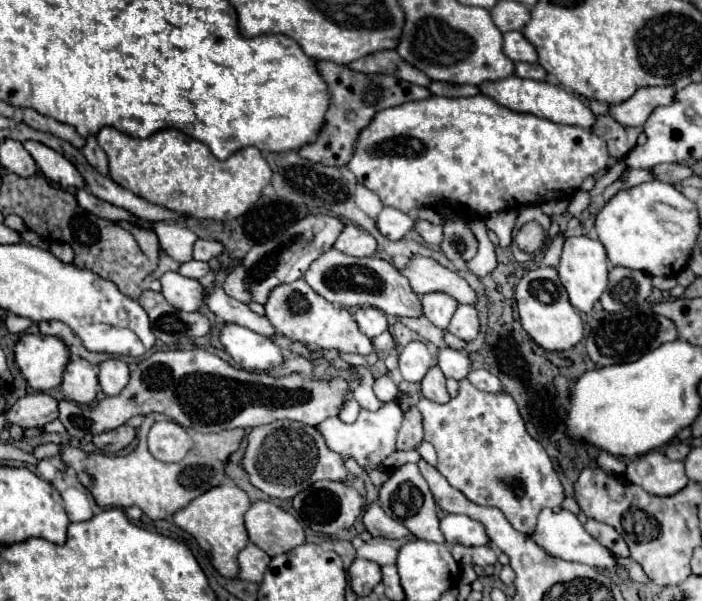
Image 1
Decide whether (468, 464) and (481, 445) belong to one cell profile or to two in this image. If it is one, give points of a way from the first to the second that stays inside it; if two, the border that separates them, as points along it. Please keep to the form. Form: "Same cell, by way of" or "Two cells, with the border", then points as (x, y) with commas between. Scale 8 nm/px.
Same cell, by way of (477, 454)

